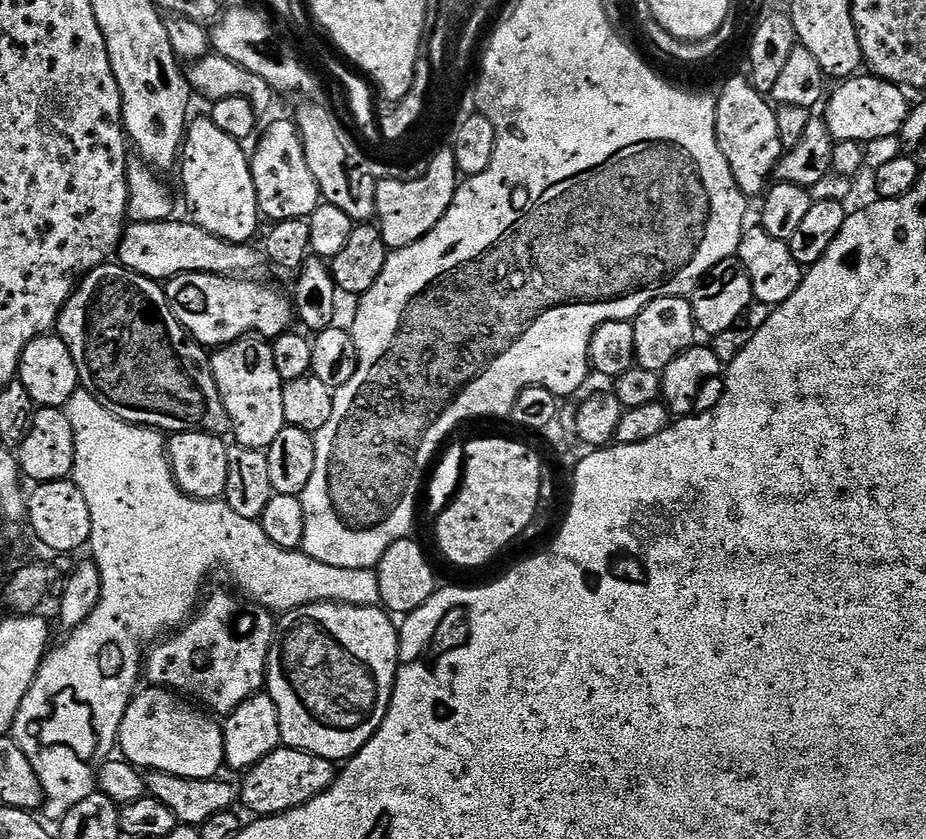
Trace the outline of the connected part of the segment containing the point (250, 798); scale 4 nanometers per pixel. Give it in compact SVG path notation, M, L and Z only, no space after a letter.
M281 746L266 754L253 768L243 773L244 781L238 784L238 796L257 817L277 816L291 808L310 802L310 798L320 796L338 775L333 761L303 752L297 748Z

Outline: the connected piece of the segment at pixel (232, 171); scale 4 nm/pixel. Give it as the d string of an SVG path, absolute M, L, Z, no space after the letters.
M211 118L193 119L180 149L178 164L184 200L192 211L191 219L202 230L235 244L255 241L262 223L258 194L250 174L250 156L244 148L241 141L218 130Z

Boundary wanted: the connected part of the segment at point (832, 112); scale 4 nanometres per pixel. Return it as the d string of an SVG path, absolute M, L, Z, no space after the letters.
M857 74L839 83L833 92L831 89L830 95L823 105L823 108L825 108L824 112L822 112L822 118L830 130L833 141L845 140L846 142L854 142L858 140L861 144L866 145L878 138L900 135L902 122L906 122L910 107L910 99L908 100L907 95L909 96L909 93L901 85L891 84L888 80L883 80L881 76Z

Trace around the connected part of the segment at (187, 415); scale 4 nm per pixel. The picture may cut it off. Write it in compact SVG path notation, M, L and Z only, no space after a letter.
M119 262L99 264L97 268L91 268L90 271L79 277L76 289L72 292L72 297L64 303L64 309L60 311L60 316L56 319L55 331L58 333L60 340L66 342L66 346L70 350L70 358L74 358L74 366L78 366L80 388L94 396L103 408L110 410L110 414L114 414L120 420L125 420L131 424L143 424L146 428L154 428L165 434L175 434L177 432L224 434L224 432L229 431L230 425L226 414L226 406L222 406L222 398L218 394L218 386L214 382L209 353L204 345L199 344L193 336L189 336L187 330L180 325L178 318L172 312L167 291L157 281L146 278L137 272L132 272Z

